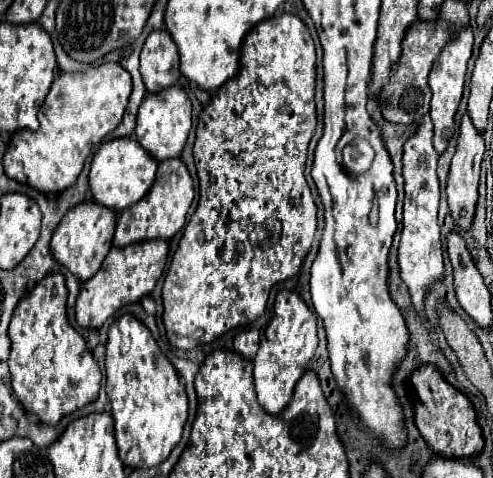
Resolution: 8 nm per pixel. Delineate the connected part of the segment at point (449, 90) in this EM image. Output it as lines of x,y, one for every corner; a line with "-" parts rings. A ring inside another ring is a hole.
465,26
451,42
445,44
445,50
441,50
439,58
433,62
431,74
429,74
429,86
433,90
433,100
431,100
431,118
435,124
435,138
433,146
439,150
439,154
445,152
449,138
453,136
455,130
455,112
463,94
463,82
465,82
465,72
467,72
467,60
471,58
471,48
473,48
473,30
471,26

